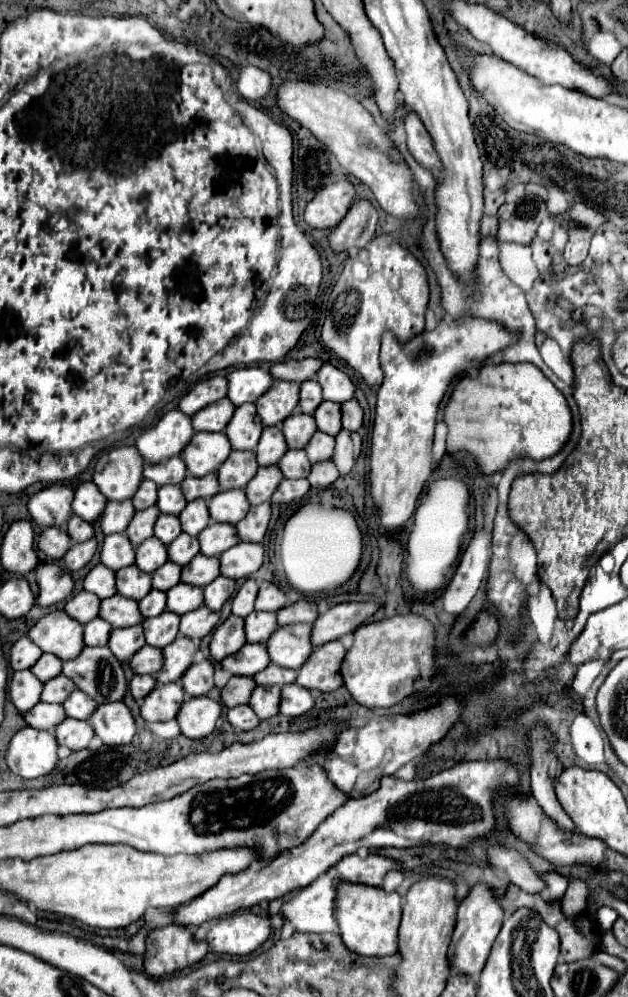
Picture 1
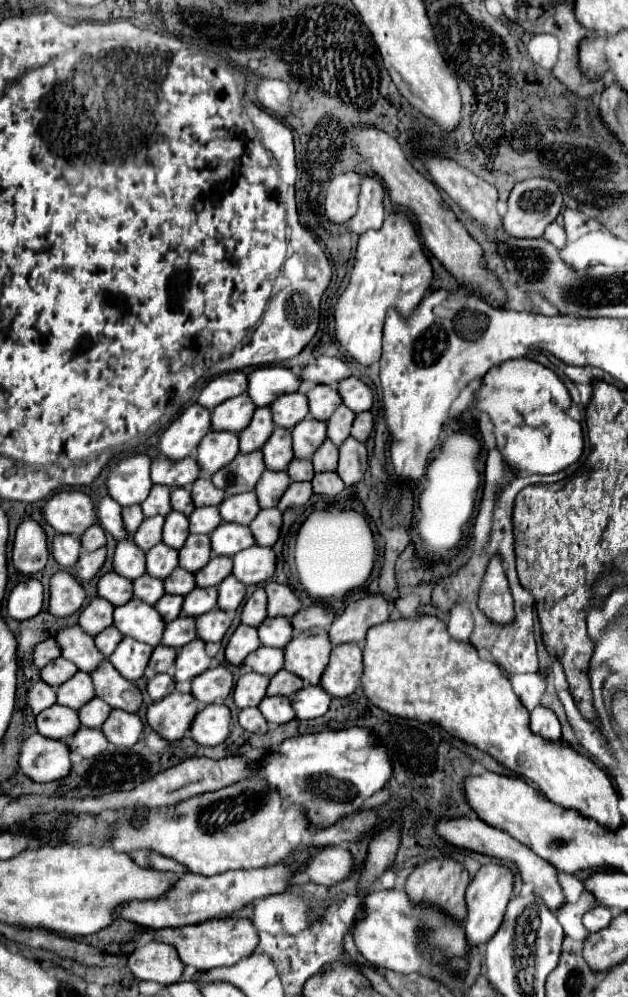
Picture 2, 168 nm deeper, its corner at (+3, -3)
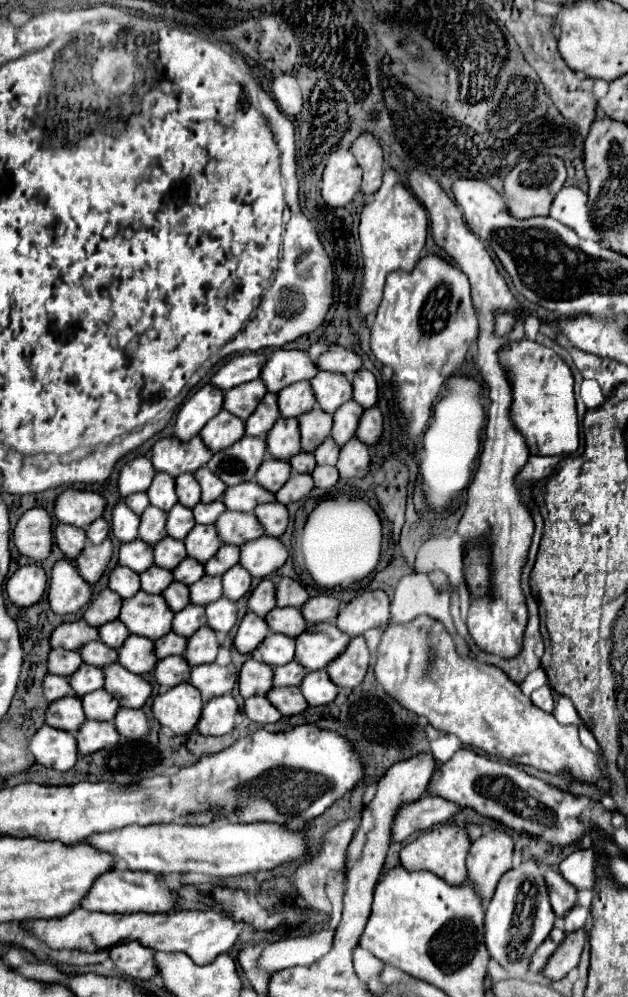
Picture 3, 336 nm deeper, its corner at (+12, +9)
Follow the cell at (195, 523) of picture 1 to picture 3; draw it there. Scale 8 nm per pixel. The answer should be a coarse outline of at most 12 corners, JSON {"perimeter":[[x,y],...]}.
{"perimeter":[[222,500],[196,504],[196,524],[214,524],[226,508]]}

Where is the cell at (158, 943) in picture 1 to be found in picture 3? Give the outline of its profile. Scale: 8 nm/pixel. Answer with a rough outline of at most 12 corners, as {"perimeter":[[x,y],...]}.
{"perimeter":[[136,940],[112,946],[122,976],[150,980],[158,974],[154,950]]}

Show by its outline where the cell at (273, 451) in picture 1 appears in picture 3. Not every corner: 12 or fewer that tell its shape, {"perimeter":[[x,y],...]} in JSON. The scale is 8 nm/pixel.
{"perimeter":[[278,418],[266,434],[272,458],[300,450],[296,418]]}

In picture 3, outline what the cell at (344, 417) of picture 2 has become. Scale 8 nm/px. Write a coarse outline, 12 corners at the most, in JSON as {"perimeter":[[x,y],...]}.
{"perimeter":[[354,400],[334,412],[330,436],[346,444],[364,408]]}

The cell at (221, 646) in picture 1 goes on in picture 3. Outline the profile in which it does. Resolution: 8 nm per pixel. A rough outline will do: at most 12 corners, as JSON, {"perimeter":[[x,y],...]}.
{"perimeter":[[246,612],[234,636],[234,648],[250,654],[270,628],[264,618]]}

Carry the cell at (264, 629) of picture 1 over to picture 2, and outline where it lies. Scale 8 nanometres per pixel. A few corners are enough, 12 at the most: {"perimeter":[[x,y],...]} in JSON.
{"perimeter":[[267,618],[257,628],[263,646],[285,648],[289,618]]}

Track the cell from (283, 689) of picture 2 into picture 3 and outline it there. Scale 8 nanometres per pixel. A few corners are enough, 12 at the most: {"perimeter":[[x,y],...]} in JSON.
{"perimeter":[[288,662],[274,668],[274,686],[298,686],[306,670]]}

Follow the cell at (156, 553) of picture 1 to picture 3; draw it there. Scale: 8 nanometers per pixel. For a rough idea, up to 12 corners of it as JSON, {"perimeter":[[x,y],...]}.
{"perimeter":[[182,540],[154,544],[154,564],[172,570],[184,558]]}

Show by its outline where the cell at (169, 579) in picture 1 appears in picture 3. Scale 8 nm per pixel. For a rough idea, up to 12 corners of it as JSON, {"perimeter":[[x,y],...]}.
{"perimeter":[[184,558],[172,570],[186,586],[204,576],[198,560]]}

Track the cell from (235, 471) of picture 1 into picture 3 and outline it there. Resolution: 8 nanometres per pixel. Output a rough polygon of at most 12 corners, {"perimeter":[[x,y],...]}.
{"perimeter":[[244,436],[206,466],[226,486],[254,480],[264,438]]}

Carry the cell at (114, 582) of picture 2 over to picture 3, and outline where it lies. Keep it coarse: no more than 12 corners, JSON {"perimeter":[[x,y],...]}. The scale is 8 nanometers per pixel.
{"perimeter":[[116,566],[108,576],[108,588],[122,598],[140,590],[138,574]]}

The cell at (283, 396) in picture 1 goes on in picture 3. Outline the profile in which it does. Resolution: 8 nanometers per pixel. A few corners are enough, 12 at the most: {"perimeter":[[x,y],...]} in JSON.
{"perimeter":[[308,382],[278,392],[284,418],[300,416],[316,406]]}

